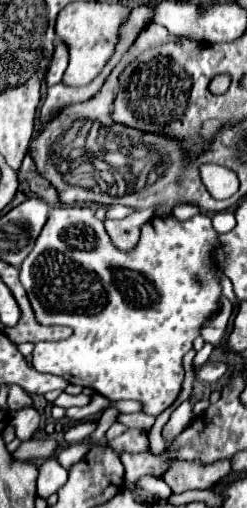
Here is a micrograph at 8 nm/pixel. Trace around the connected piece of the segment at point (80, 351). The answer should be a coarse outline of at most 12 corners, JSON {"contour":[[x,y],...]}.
{"contour":[[51,209],[21,265],[33,367],[157,417],[219,313],[203,213],[129,253]]}

